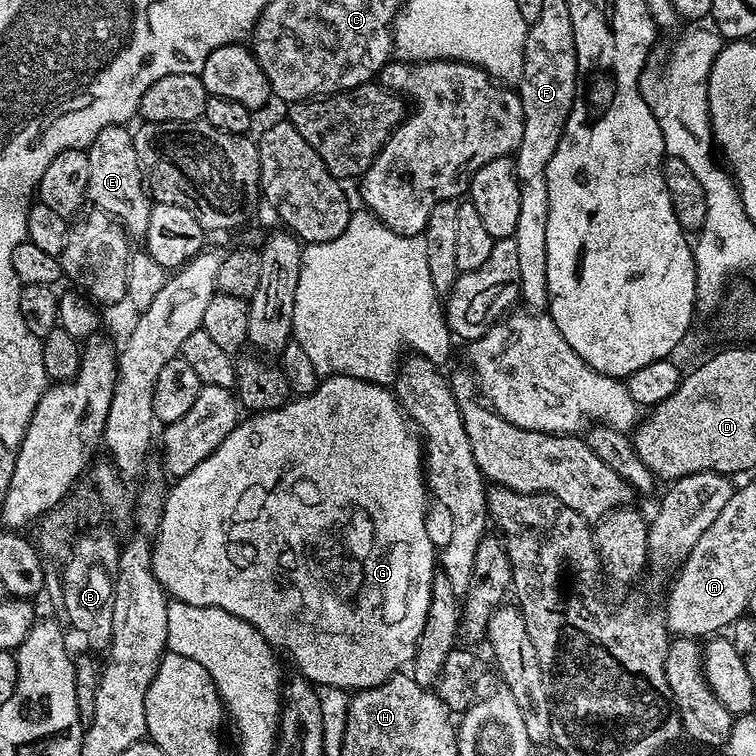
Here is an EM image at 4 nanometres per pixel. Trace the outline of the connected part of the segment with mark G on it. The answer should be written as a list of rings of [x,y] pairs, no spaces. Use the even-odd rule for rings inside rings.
[[[329,376],[321,379],[320,385],[314,389],[311,396],[301,396],[293,399],[278,410],[270,410],[269,412],[258,412],[249,415],[247,418],[241,419],[237,423],[236,429],[226,438],[226,442],[222,442],[222,446],[218,446],[218,450],[214,450],[214,454],[210,454],[210,458],[206,458],[202,462],[198,462],[198,466],[194,466],[194,470],[190,470],[190,474],[179,477],[175,481],[176,484],[172,489],[167,489],[164,497],[164,509],[160,515],[160,527],[155,529],[154,543],[152,544],[152,572],[158,578],[158,582],[162,585],[165,593],[171,594],[175,599],[182,600],[192,606],[210,606],[211,608],[221,608],[230,614],[234,614],[238,618],[242,618],[246,622],[250,622],[259,632],[264,635],[265,640],[269,644],[276,646],[280,644],[284,648],[288,648],[290,655],[296,659],[299,675],[304,679],[312,681],[316,686],[334,686],[345,690],[359,690],[361,688],[373,688],[382,682],[386,682],[391,676],[397,675],[403,666],[411,665],[414,654],[416,653],[416,643],[422,634],[422,626],[426,626],[426,610],[430,610],[430,590],[432,589],[432,580],[436,577],[438,571],[438,548],[432,545],[432,536],[428,533],[428,524],[424,521],[424,496],[426,500],[426,481],[422,471],[422,446],[414,435],[413,429],[410,427],[409,421],[400,410],[400,404],[396,400],[395,395],[383,384],[372,384],[368,380],[359,380],[353,376]]]

